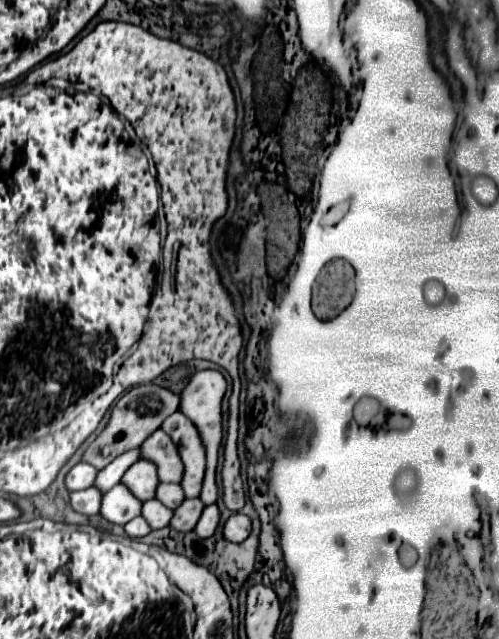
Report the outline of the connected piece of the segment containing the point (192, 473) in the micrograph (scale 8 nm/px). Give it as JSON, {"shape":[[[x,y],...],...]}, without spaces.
{"shape":[[[178,411],[164,421],[162,429],[168,435],[172,435],[174,443],[180,449],[180,457],[184,461],[182,489],[186,497],[198,497],[200,483],[204,479],[206,459],[204,459],[204,445],[200,443],[200,433],[196,431],[196,425]]]}

